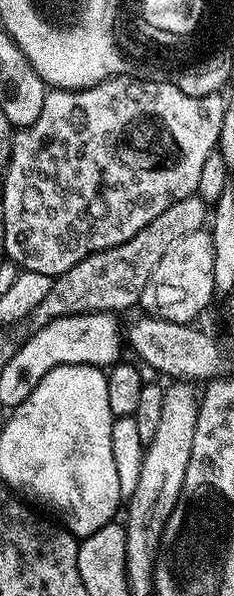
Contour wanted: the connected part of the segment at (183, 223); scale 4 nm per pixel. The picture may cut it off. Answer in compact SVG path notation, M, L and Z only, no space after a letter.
M197 193L170 204L162 216L146 224L146 228L142 228L130 240L102 253L92 254L74 268L55 275L46 300L42 300L42 304L38 304L38 308L34 308L26 319L27 329L35 332L59 318L106 314L128 310L132 305L135 307L146 288L146 280L150 280L150 272L154 272L154 268L158 268L158 260L166 256L166 248L170 248L174 240L190 236L190 232L205 229L209 218L209 203Z

